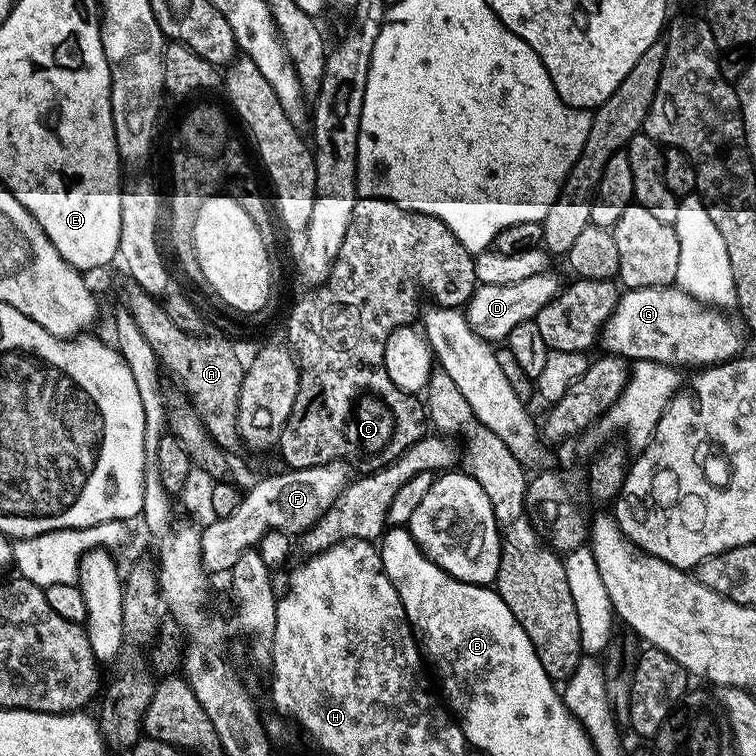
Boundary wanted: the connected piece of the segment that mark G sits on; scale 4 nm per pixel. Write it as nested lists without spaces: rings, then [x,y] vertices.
[[[646,286],[645,288],[629,288],[621,291],[620,301],[604,324],[598,341],[599,347],[605,353],[621,356],[629,362],[649,360],[659,364],[670,364],[677,369],[696,368],[703,369],[713,364],[723,364],[741,355],[740,332],[727,320],[723,311],[709,305],[700,304],[690,294],[675,286]]]

